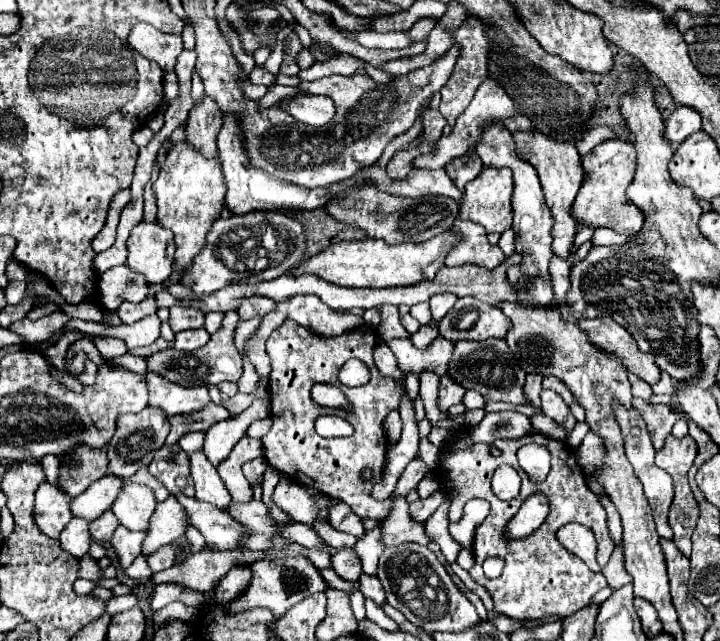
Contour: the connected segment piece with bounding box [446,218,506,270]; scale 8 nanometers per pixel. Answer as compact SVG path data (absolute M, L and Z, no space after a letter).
M458 218L452 230L462 234L462 242L446 256L446 266L476 264L484 270L496 270L504 264L504 252L486 240L486 232L480 228L480 224Z

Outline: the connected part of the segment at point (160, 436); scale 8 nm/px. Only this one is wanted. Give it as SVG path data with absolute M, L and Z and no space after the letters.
M144 408L142 412L138 414L124 414L118 418L118 428L116 428L116 434L114 438L110 440L108 444L108 458L110 458L110 464L108 464L108 472L128 480L130 476L134 476L142 466L148 466L154 458L154 452L158 448L162 448L166 436L170 432L170 424L168 424L168 416L164 410L160 408Z

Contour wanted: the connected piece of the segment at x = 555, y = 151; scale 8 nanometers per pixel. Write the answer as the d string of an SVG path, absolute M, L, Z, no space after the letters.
M538 130L512 132L512 138L514 138L514 144L516 144L518 156L528 160L538 172L546 204L548 204L548 208L552 212L552 218L554 218L552 250L554 250L556 256L568 258L576 250L574 234L578 230L578 224L576 224L576 218L570 214L570 206L574 202L574 196L576 196L582 180L584 180L580 154L578 154L578 150L576 150L576 146L572 142L558 142L558 140L546 136L544 132L538 132Z

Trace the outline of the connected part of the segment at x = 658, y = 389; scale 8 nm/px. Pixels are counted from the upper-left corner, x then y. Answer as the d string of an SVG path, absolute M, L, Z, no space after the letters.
M662 372L662 378L660 378L660 382L658 384L654 384L652 386L652 390L654 390L654 394L672 394L672 388L674 388L674 384L672 384L674 380L672 380L672 376L668 376L666 372Z

